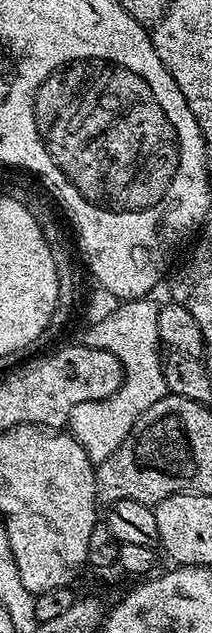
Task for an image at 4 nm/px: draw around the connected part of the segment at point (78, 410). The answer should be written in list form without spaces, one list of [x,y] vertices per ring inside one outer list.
[[[151,298],[124,301],[115,312],[103,322],[95,322],[86,327],[83,342],[92,348],[107,350],[119,358],[125,379],[119,390],[106,400],[79,402],[69,415],[68,431],[87,450],[87,458],[94,465],[103,463],[131,434],[136,422],[155,402],[165,395],[165,369],[163,367],[163,345],[159,334],[160,305]]]

